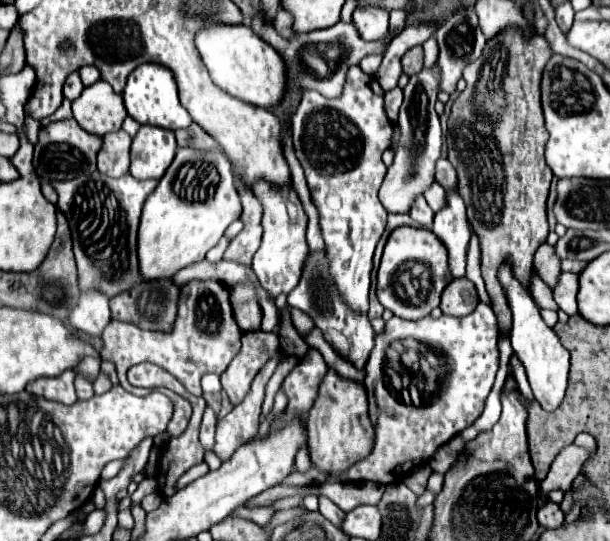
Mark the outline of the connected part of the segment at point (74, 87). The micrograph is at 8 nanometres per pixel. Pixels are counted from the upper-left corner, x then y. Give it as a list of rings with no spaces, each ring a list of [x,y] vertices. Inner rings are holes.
[[[74,71],[72,75],[68,75],[68,79],[66,79],[66,83],[64,83],[64,97],[70,99],[70,101],[74,101],[76,97],[80,97],[82,89],[84,89],[84,85],[82,85],[80,73]]]

